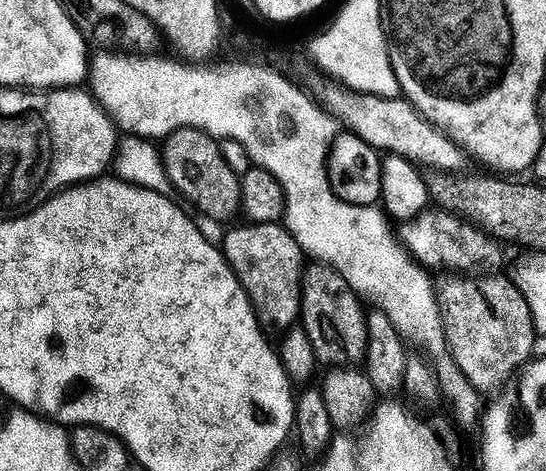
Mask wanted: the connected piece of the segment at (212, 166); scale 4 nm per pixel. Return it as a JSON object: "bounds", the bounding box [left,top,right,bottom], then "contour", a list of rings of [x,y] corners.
{"bounds":[162,128,241,218],"contour":[[[182,128],[166,137],[162,145],[163,165],[172,189],[180,192],[204,216],[224,218],[236,211],[241,200],[241,177],[229,170],[229,162],[219,149],[220,141],[199,128]]]}

